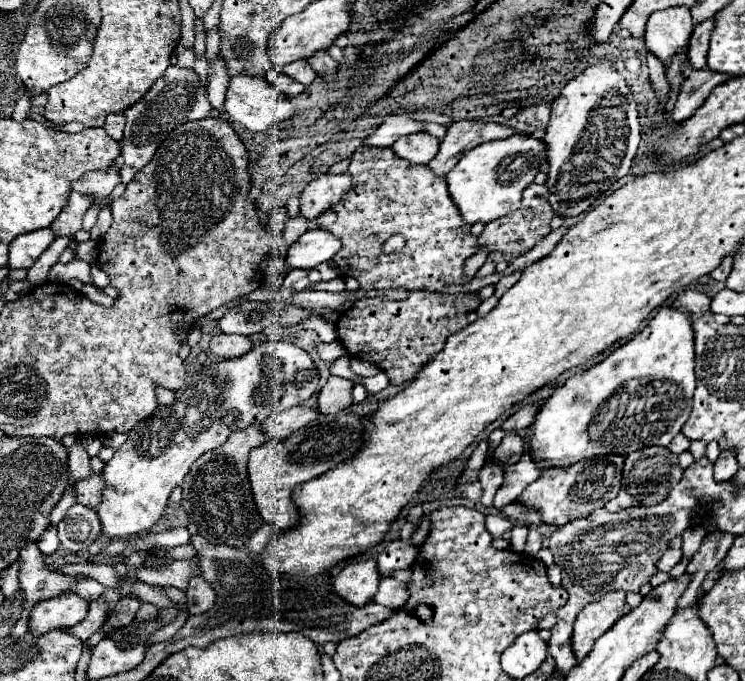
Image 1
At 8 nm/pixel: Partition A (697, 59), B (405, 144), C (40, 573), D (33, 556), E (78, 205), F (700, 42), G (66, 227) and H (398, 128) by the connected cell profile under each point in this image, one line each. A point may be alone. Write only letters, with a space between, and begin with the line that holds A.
A F
B
C D
E G
H

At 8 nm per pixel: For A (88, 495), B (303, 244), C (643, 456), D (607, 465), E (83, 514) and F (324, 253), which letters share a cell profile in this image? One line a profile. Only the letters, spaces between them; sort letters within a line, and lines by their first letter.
A
B F
C
D
E

